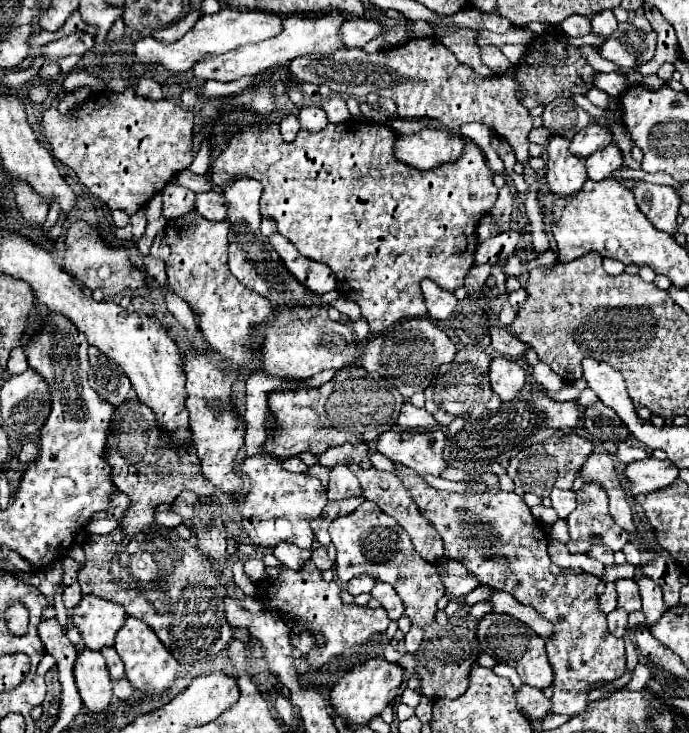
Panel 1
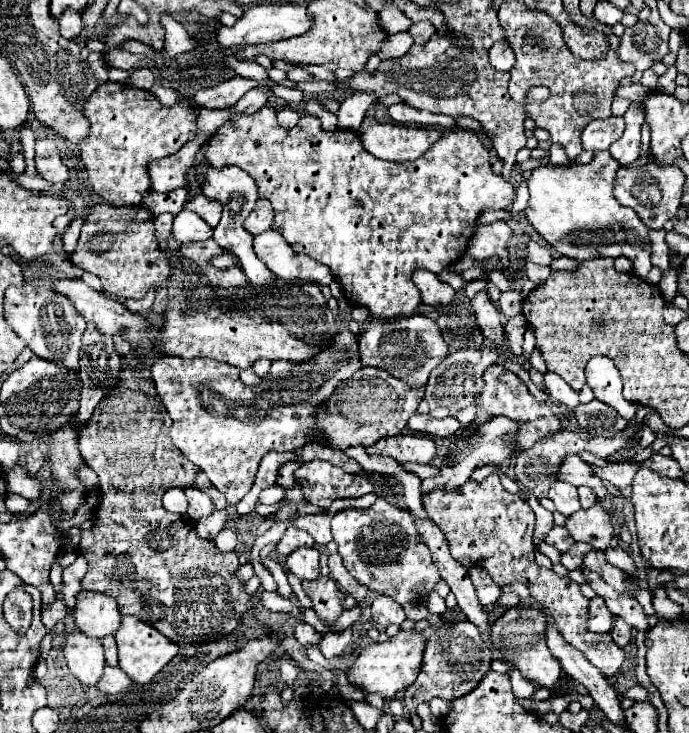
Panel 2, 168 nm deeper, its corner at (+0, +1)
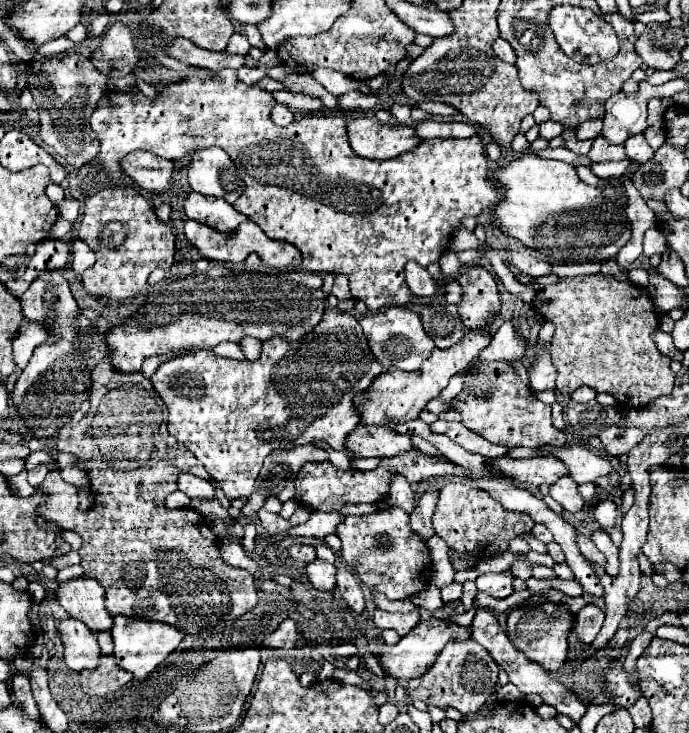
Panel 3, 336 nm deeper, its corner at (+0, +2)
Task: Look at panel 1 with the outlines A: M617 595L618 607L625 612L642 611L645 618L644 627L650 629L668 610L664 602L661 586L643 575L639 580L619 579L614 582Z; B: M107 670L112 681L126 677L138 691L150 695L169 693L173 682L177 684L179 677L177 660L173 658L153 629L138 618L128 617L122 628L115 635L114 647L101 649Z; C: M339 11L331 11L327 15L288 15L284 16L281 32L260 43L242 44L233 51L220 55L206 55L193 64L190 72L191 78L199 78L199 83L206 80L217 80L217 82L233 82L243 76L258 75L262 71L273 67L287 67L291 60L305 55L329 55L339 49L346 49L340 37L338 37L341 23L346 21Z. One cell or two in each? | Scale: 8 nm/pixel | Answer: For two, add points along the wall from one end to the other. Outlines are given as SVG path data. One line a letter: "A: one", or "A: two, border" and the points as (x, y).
A: two, border (636, 580), (635, 583), (639, 590), (642, 610)
B: two, border (114, 646), (122, 662), (125, 676)
C: one

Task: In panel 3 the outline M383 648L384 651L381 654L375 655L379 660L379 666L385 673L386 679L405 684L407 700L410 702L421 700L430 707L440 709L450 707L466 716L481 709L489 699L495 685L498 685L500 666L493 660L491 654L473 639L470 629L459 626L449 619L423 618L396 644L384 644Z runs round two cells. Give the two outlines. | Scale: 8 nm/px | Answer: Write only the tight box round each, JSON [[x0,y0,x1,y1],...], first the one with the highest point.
[[376,618,471,683],[404,635,500,716]]

